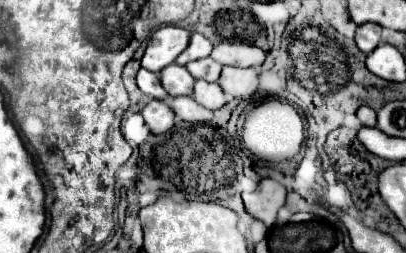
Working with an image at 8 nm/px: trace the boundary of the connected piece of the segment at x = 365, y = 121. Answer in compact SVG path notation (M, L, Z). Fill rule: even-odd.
M361 106L361 108L357 110L357 118L359 118L359 122L361 122L363 126L375 126L375 122L377 122L375 110L369 108L369 106Z

